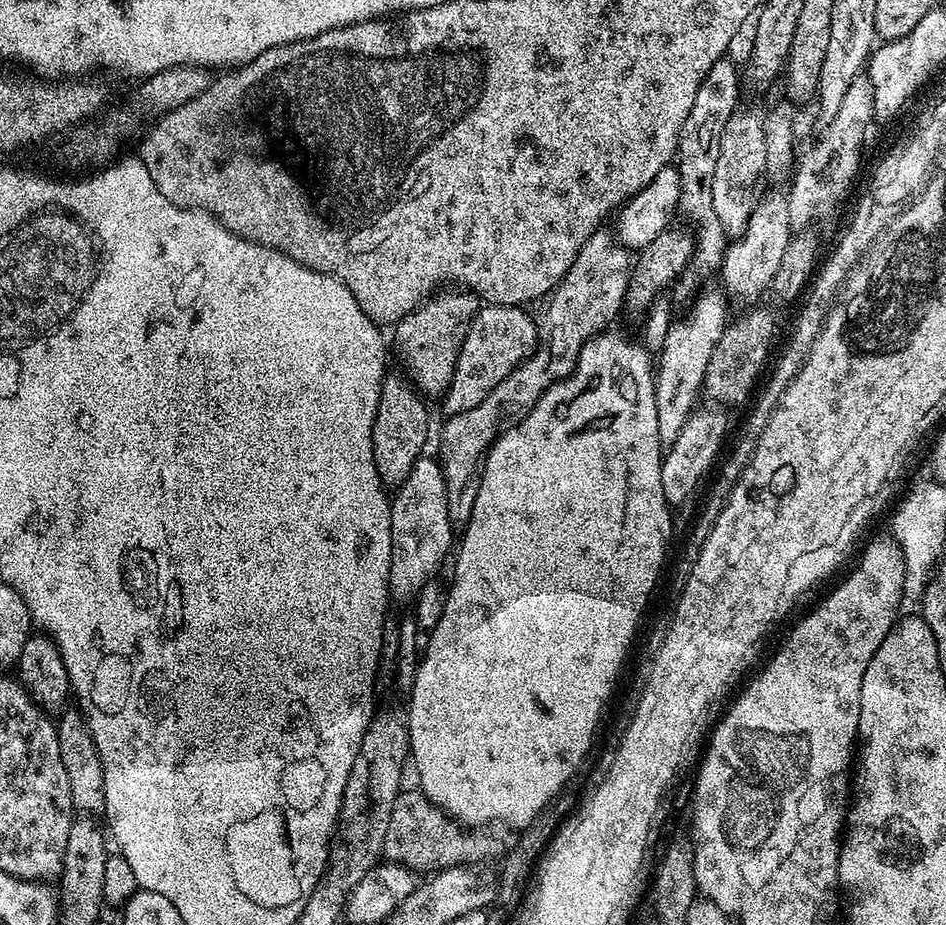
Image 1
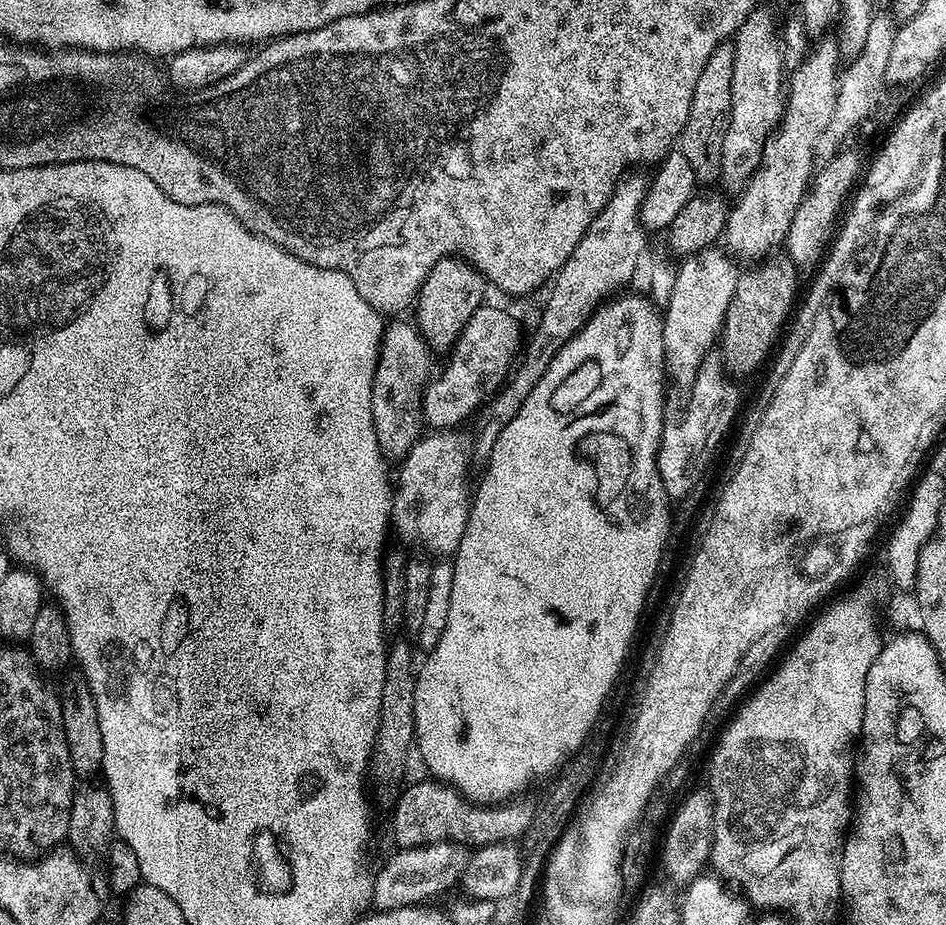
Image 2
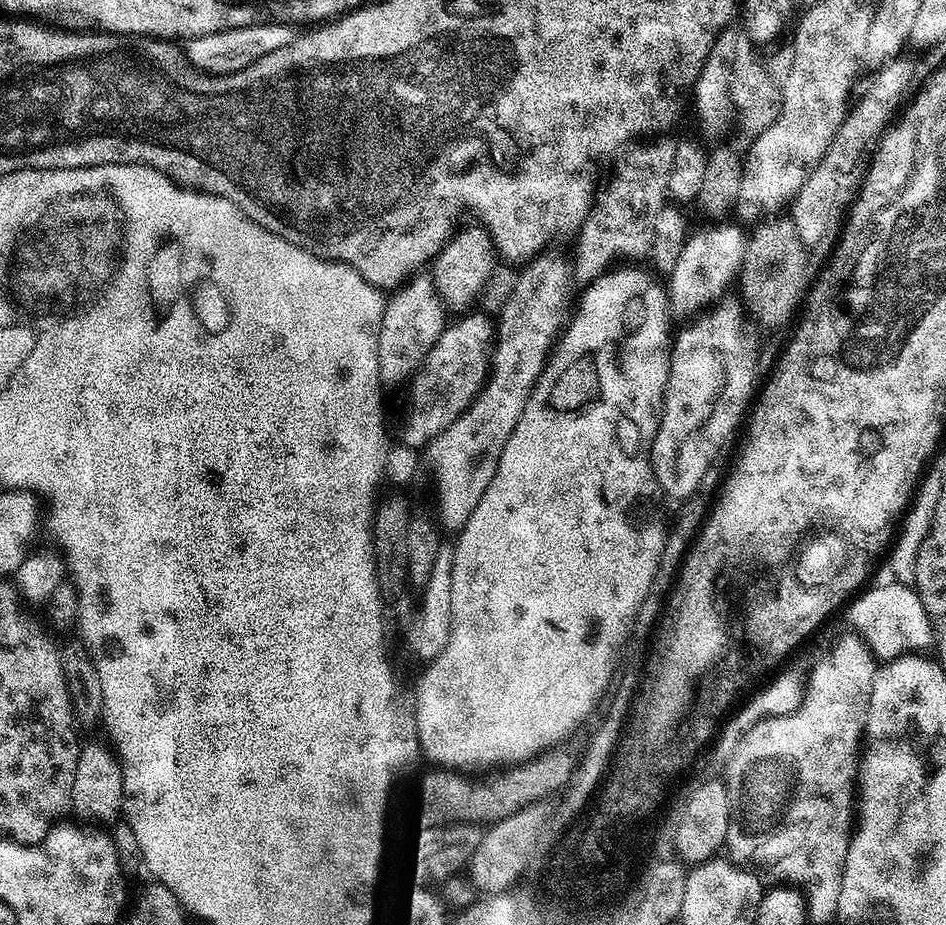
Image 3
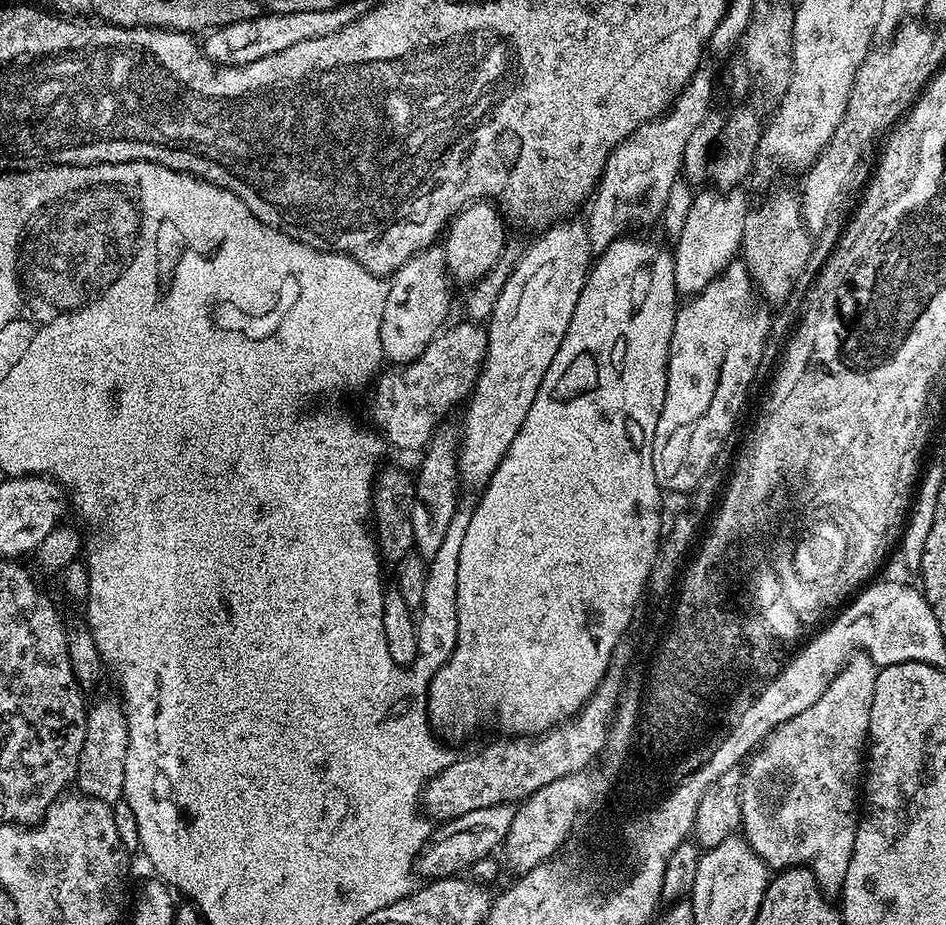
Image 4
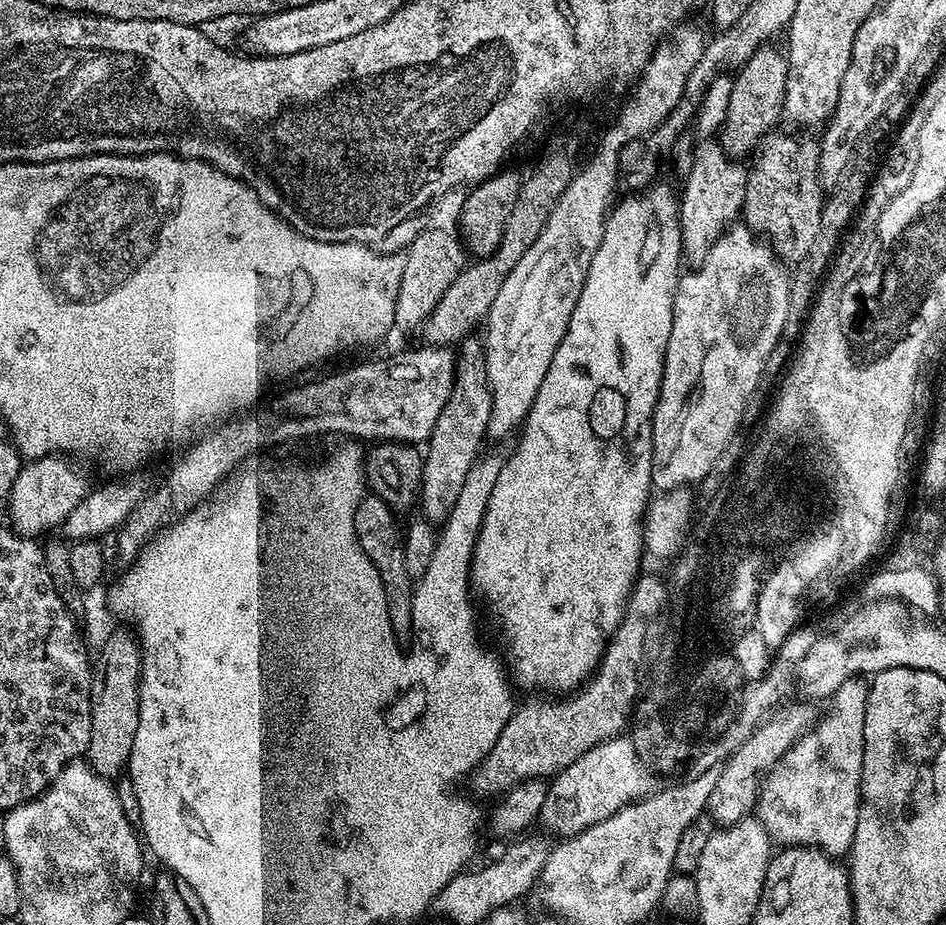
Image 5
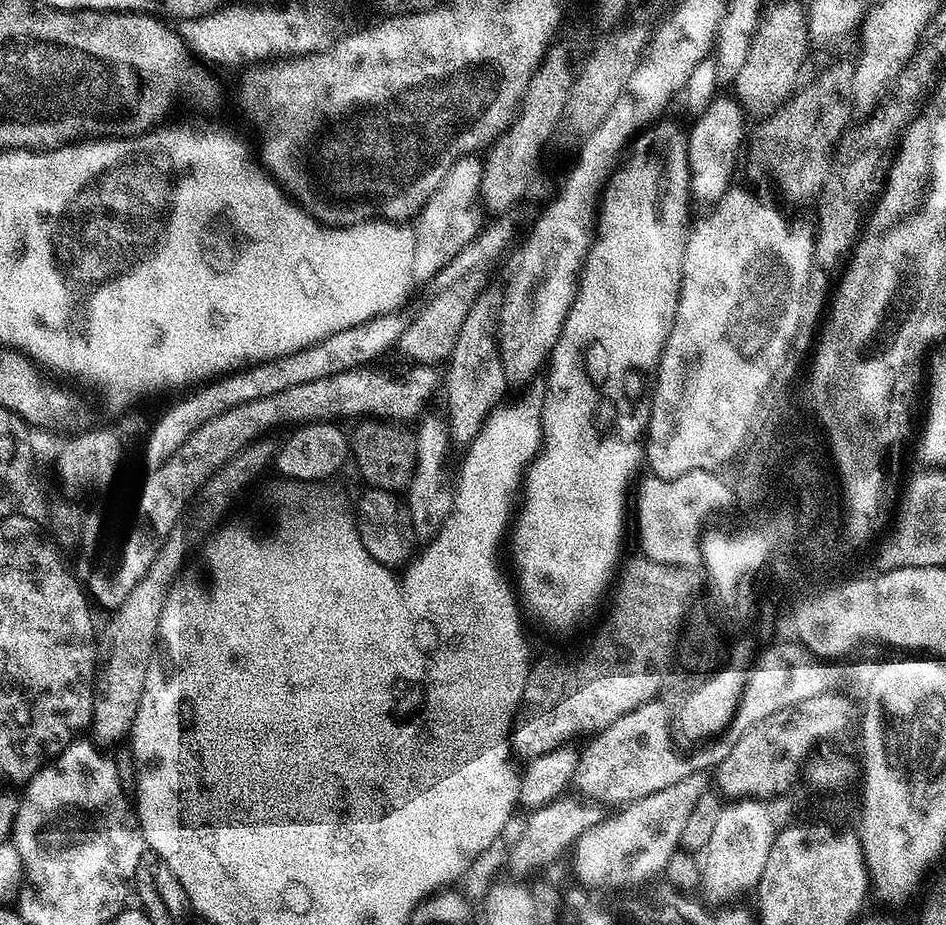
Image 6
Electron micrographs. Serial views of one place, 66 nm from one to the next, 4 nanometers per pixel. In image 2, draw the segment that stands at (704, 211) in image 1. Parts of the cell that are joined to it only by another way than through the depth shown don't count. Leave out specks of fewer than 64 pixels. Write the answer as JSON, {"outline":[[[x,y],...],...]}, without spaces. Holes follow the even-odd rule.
{"outline":[[[725,42],[716,47],[714,54],[706,62],[706,70],[698,77],[698,86],[694,86],[694,98],[690,102],[690,118],[680,131],[678,150],[686,154],[690,166],[696,171],[697,181],[701,185],[715,181],[720,174],[722,142],[724,128],[728,124],[731,112],[731,83],[734,73],[735,43]]]}

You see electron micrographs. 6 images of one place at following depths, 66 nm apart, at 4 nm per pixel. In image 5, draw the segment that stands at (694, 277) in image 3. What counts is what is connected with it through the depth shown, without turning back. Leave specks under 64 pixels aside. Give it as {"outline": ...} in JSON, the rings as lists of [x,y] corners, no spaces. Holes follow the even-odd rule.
{"outline":[[[715,139],[705,140],[697,143],[692,154],[693,165],[690,167],[690,174],[682,182],[684,193],[679,193],[680,202],[680,233],[684,243],[683,255],[692,259],[692,262],[699,262],[704,255],[711,250],[717,238],[741,215],[746,198],[746,182],[748,181],[748,168],[739,159],[727,156],[724,147]]]}

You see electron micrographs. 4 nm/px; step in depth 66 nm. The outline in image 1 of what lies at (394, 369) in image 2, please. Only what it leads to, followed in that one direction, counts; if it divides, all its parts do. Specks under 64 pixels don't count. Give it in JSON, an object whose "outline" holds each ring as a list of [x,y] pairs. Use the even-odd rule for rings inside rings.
{"outline":[[[385,375],[380,383],[378,410],[374,414],[374,430],[372,431],[372,449],[374,450],[374,466],[378,470],[378,478],[385,489],[395,490],[410,474],[414,462],[425,455],[424,443],[428,440],[428,408],[425,397],[414,387],[407,375]]]}

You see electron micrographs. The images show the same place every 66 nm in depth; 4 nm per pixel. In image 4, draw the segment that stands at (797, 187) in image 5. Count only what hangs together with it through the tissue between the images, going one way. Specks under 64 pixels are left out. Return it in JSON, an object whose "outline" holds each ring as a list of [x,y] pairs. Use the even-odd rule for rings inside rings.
{"outline":[[[795,191],[776,192],[766,197],[757,208],[756,205],[749,207],[740,243],[742,259],[765,301],[780,304],[795,290],[800,275],[808,272],[813,243],[813,233],[804,224],[800,197]]]}

